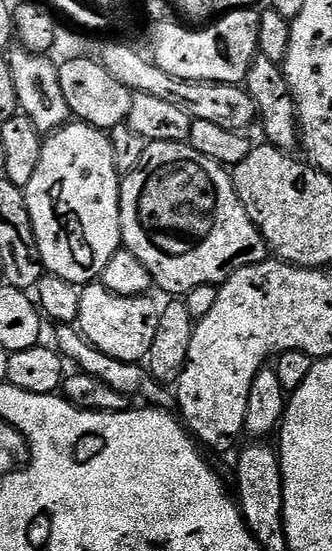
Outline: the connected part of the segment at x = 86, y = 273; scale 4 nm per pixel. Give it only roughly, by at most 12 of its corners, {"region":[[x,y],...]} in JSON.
{"region":[[109,134],[43,138],[23,186],[45,270],[81,287],[122,247]]}

